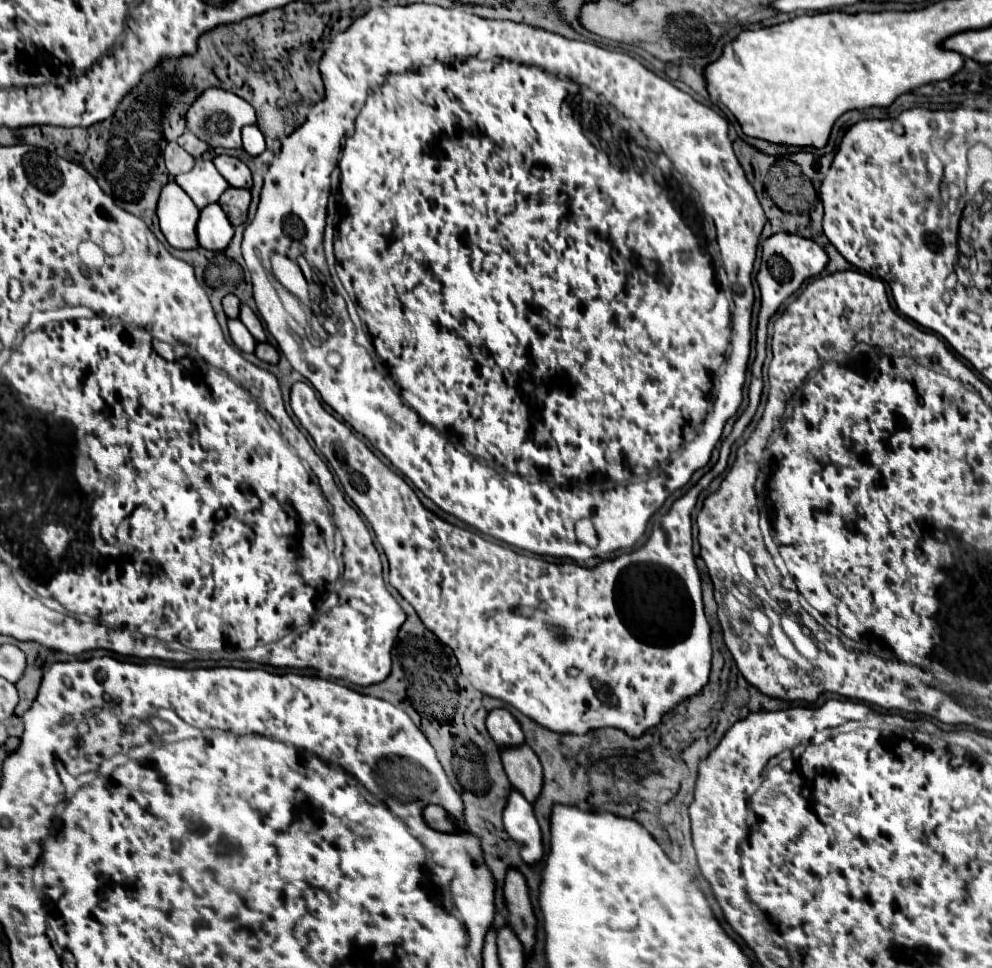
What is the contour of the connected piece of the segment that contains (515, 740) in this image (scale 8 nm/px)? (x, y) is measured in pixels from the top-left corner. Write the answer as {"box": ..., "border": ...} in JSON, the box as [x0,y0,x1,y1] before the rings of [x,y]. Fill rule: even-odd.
{"box":[487,708,525,748],"border":[[[495,708],[487,716],[487,730],[499,748],[519,746],[525,742],[523,730],[517,718],[507,708]]]}

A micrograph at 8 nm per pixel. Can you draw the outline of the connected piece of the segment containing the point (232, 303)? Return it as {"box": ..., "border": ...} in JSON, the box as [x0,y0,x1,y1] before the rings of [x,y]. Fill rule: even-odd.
{"box":[223,294,241,318],"border":[[[229,294],[229,296],[223,298],[223,310],[225,310],[227,318],[237,318],[239,316],[239,308],[241,308],[239,298],[235,298],[233,294]]]}

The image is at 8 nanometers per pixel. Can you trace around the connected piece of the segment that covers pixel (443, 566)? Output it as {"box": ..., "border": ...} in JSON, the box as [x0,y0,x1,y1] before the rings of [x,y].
{"box":[291,234,829,736],"border":[[[775,234],[767,240],[763,240],[763,260],[761,260],[761,270],[757,274],[757,282],[759,282],[759,288],[761,288],[761,312],[759,312],[759,318],[757,318],[757,356],[755,356],[755,362],[753,362],[753,368],[751,368],[751,386],[749,386],[749,406],[745,408],[745,412],[737,418],[735,426],[733,426],[733,432],[729,434],[729,438],[721,444],[721,452],[719,452],[719,460],[717,464],[691,488],[687,490],[679,500],[673,502],[671,510],[667,512],[667,516],[661,520],[659,524],[659,530],[661,534],[655,536],[655,530],[651,532],[649,540],[645,542],[645,546],[641,546],[639,550],[635,552],[629,552],[629,554],[623,554],[615,560],[609,560],[609,562],[603,562],[595,568],[581,568],[577,566],[575,562],[565,562],[565,564],[553,564],[553,562],[545,562],[541,558],[531,558],[531,556],[523,556],[523,554],[517,554],[513,552],[511,548],[505,548],[501,544],[495,544],[495,542],[489,542],[485,540],[481,534],[477,532],[471,532],[467,528],[461,528],[461,526],[455,526],[455,524],[449,524],[445,520],[441,520],[439,516],[435,516],[433,512],[429,512],[421,500],[417,498],[417,494],[413,492],[413,488],[399,476],[395,474],[387,464],[383,464],[367,446],[363,440],[359,440],[349,426],[345,426],[341,420],[337,420],[335,416],[331,416],[321,400],[317,398],[317,392],[305,384],[305,382],[295,382],[291,386],[291,410],[293,414],[297,416],[297,420],[301,422],[301,426],[311,434],[311,438],[315,440],[315,446],[321,450],[321,454],[327,458],[327,462],[333,466],[335,474],[339,476],[339,482],[343,486],[343,490],[347,492],[347,496],[355,502],[355,506],[363,512],[363,516],[367,518],[367,522],[371,524],[371,528],[375,530],[375,536],[389,560],[389,584],[415,608],[417,616],[425,622],[425,626],[439,638],[439,642],[443,642],[445,646],[449,646],[453,650],[453,654],[457,656],[457,662],[461,666],[461,672],[463,676],[483,694],[487,696],[493,696],[493,698],[499,698],[503,700],[505,704],[517,708],[519,712],[523,712],[525,716],[529,716],[531,720],[535,720],[537,724],[541,726],[547,726],[549,730],[555,730],[555,732],[571,732],[571,734],[585,734],[587,730],[591,728],[605,728],[605,726],[615,726],[615,728],[621,728],[625,730],[629,736],[641,736],[645,730],[649,730],[651,726],[659,724],[661,716],[665,712],[669,712],[671,708],[675,708],[681,700],[697,694],[707,682],[709,682],[709,670],[711,670],[711,642],[709,642],[709,634],[711,634],[711,628],[709,628],[709,622],[705,618],[705,612],[703,612],[703,600],[701,600],[701,580],[699,580],[699,572],[697,572],[697,564],[695,564],[695,556],[691,552],[691,510],[695,508],[697,504],[697,496],[701,490],[705,490],[713,478],[717,478],[725,468],[727,468],[727,460],[729,460],[729,454],[731,454],[731,446],[737,438],[743,436],[743,430],[747,428],[747,424],[751,422],[753,414],[757,412],[757,406],[759,406],[759,400],[761,400],[763,390],[763,378],[762,368],[763,360],[765,360],[765,346],[767,346],[767,324],[771,320],[771,316],[779,310],[779,306],[803,284],[803,280],[807,278],[813,278],[817,274],[821,274],[821,270],[827,266],[829,258],[825,254],[825,250],[809,240],[809,238],[803,238],[799,234]]]}

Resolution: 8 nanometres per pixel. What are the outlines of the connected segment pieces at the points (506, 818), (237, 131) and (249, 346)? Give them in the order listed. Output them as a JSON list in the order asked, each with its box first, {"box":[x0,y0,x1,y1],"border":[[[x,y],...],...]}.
[{"box":[503,788,543,864],"border":[[[515,788],[511,790],[507,798],[507,806],[503,812],[503,824],[505,824],[507,834],[519,844],[521,858],[527,864],[539,862],[543,856],[541,830],[533,814],[533,806]]]},{"box":[187,88,255,148],"border":[[[209,88],[187,110],[187,130],[197,138],[203,138],[209,148],[241,148],[241,128],[255,124],[255,110],[243,98],[221,88]]]},{"box":[229,320,257,354],"border":[[[229,320],[229,336],[241,352],[247,352],[247,354],[255,352],[257,342],[253,340],[253,336],[249,334],[249,330],[243,326],[241,320]]]}]

